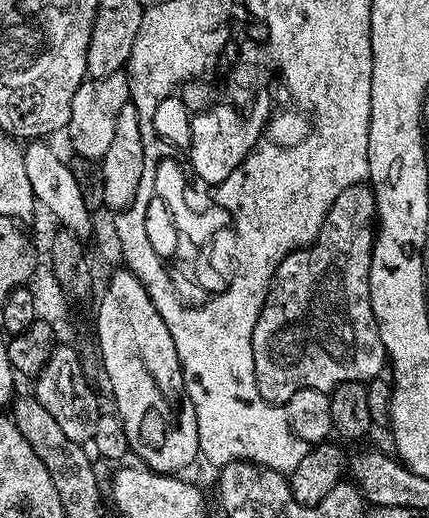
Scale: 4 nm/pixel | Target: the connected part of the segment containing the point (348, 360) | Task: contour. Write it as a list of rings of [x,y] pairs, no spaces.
[[[366,183],[348,185],[340,197],[336,197],[334,207],[326,216],[326,222],[322,225],[322,231],[318,238],[307,247],[301,247],[292,252],[278,267],[271,283],[271,289],[266,297],[266,304],[258,314],[256,328],[252,333],[253,369],[256,373],[257,388],[260,390],[260,397],[264,401],[275,405],[284,405],[292,397],[292,393],[298,393],[300,389],[320,389],[324,392],[333,391],[336,385],[346,383],[366,383],[376,376],[383,374],[387,366],[388,356],[384,345],[380,341],[380,333],[376,325],[376,317],[372,313],[372,301],[370,300],[370,258],[374,252],[374,237],[376,234],[376,208],[374,205],[373,190]]]

